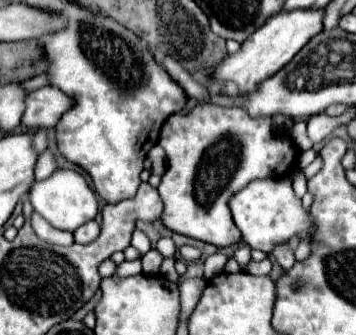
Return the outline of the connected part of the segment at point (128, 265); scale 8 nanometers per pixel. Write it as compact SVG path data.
M134 260L134 262L122 262L118 268L116 268L116 272L114 272L114 276L130 276L130 274L138 274L138 272L142 272L142 266L140 266L140 260Z

